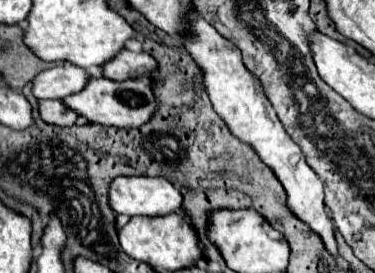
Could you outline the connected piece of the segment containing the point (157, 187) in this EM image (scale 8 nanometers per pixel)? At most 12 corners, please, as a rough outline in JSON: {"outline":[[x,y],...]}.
{"outline":[[116,176],[114,214],[164,216],[182,194],[166,178]]}

